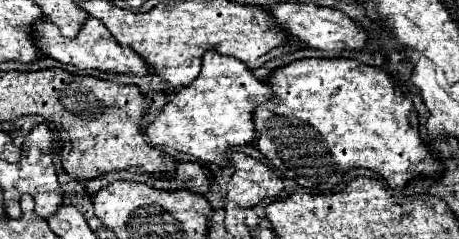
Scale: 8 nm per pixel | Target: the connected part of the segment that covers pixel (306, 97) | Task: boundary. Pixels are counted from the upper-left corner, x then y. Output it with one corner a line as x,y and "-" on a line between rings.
337,57
337,59
301,59
301,61
293,61
293,63
277,67
269,75
267,83
273,89
273,97
269,101
257,105
255,111
253,111
253,123
255,123
255,141
253,143
267,157
267,161
279,171
279,175
297,181
301,187
307,187
313,193
325,193
325,191
333,189
339,183
339,179
341,179
341,175
345,171
355,169
355,167
365,167
365,169
371,169
371,171
379,173
389,183
389,187
405,187
407,181
411,181
417,175
437,177
441,173
441,161
431,157
427,145
419,137
419,121
417,121
417,113
413,109
413,103
403,93
399,93
395,89
395,83
393,83
393,79
389,77
387,71
383,71
379,67
365,65
365,63
357,61
357,59
343,59
343,57

